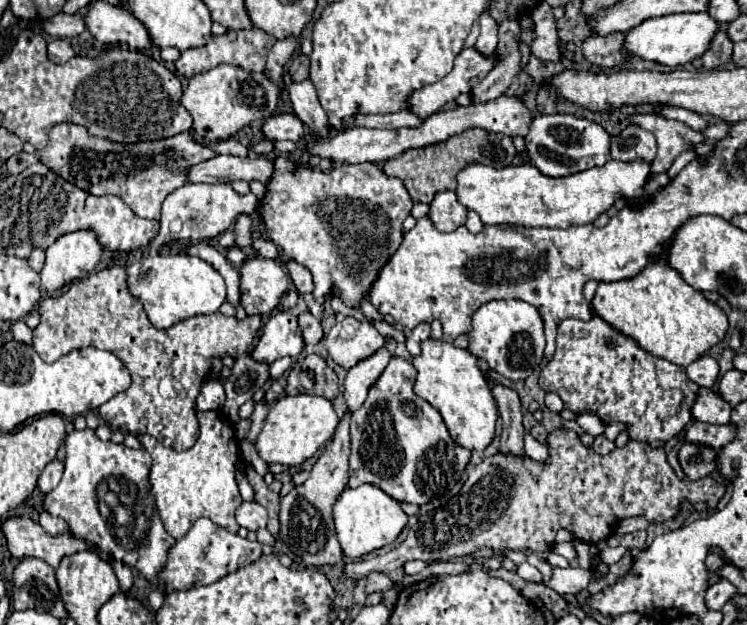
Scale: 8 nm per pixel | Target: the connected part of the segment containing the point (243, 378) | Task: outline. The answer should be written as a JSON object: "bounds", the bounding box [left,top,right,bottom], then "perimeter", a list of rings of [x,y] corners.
{"bounds":[222,354,270,424],"perimeter":[[[242,354],[236,358],[230,378],[224,380],[226,402],[222,412],[236,424],[240,422],[238,410],[240,406],[252,398],[256,390],[260,390],[270,378],[270,366],[266,362],[258,362],[250,358],[250,354]]]}

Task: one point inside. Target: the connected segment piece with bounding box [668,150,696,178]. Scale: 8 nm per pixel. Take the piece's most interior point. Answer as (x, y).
(688, 156)

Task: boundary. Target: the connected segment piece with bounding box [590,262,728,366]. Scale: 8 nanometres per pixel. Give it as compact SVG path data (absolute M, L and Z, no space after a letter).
M664 262L648 264L638 276L628 280L600 282L590 304L594 314L636 340L642 350L678 366L688 366L698 360L708 348L718 344L728 330L726 314L686 284L678 270Z

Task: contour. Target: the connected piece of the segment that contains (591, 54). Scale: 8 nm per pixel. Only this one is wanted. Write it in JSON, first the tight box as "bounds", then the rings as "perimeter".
{"bounds":[582,30,628,68],"perimeter":[[[592,30],[592,36],[582,42],[584,58],[602,68],[614,68],[628,62],[628,54],[624,50],[624,32],[600,36]]]}

